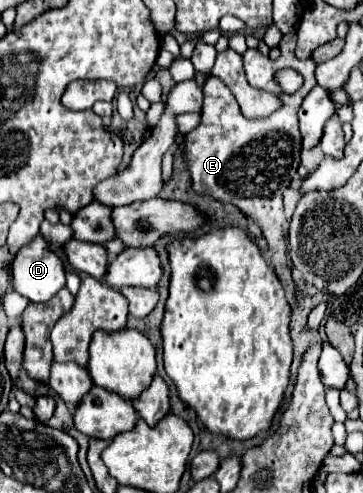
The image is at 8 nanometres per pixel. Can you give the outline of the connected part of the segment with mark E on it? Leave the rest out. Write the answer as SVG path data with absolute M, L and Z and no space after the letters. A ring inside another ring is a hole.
M289 34L289 36L283 36L281 44L279 44L279 50L281 50L281 56L277 60L271 60L267 56L263 56L259 50L247 50L243 56L247 56L247 82L257 88L257 90L265 90L265 92L271 92L275 94L277 98L281 98L281 108L277 108L273 114L265 116L265 118L245 118L235 96L231 94L231 90L223 84L223 80L219 80L217 76L209 76L203 84L203 108L201 108L201 124L191 130L189 134L185 134L185 142L183 142L183 160L187 164L187 170L191 174L191 184L193 184L193 190L197 194L209 194L211 198L215 200L221 200L221 202L227 202L227 204L233 204L237 206L245 216L253 218L259 228L263 230L263 238L267 240L269 248L275 250L275 254L272 257L272 266L279 266L278 278L283 284L286 292L287 300L293 308L297 298L297 289L291 276L291 264L286 261L285 252L287 250L287 242L285 242L285 236L287 236L287 230L283 228L285 226L285 214L283 214L283 192L289 188L293 176L297 174L297 168L299 168L299 156L301 156L301 148L303 148L303 140L301 140L301 132L299 132L299 120L297 120L297 112L301 108L301 102L303 98L309 94L309 90L317 84L315 82L315 64L311 58L307 60L301 60L295 56L295 44L297 44L297 34ZM277 68L295 68L301 76L303 76L303 86L293 94L293 96L287 96L281 92L281 88L273 82L273 74Z

